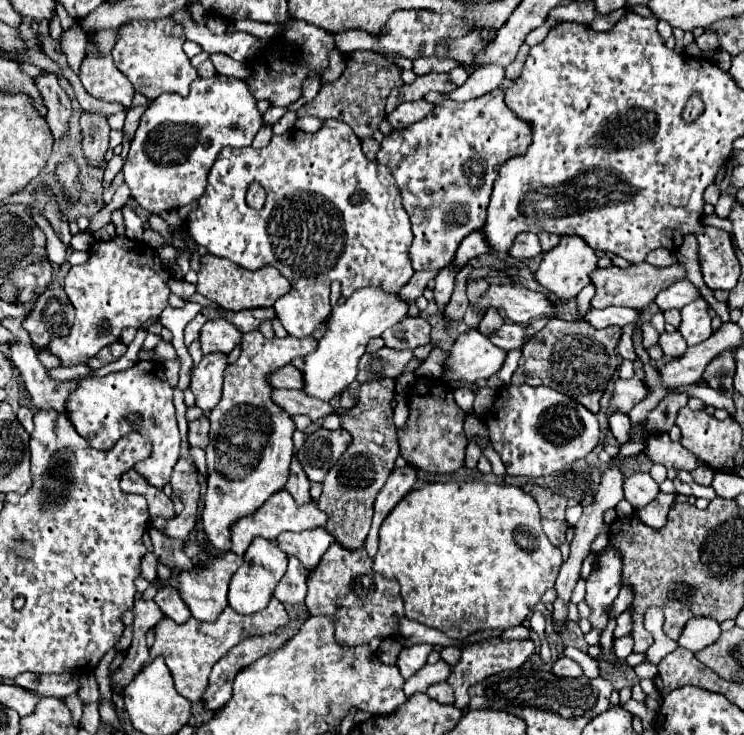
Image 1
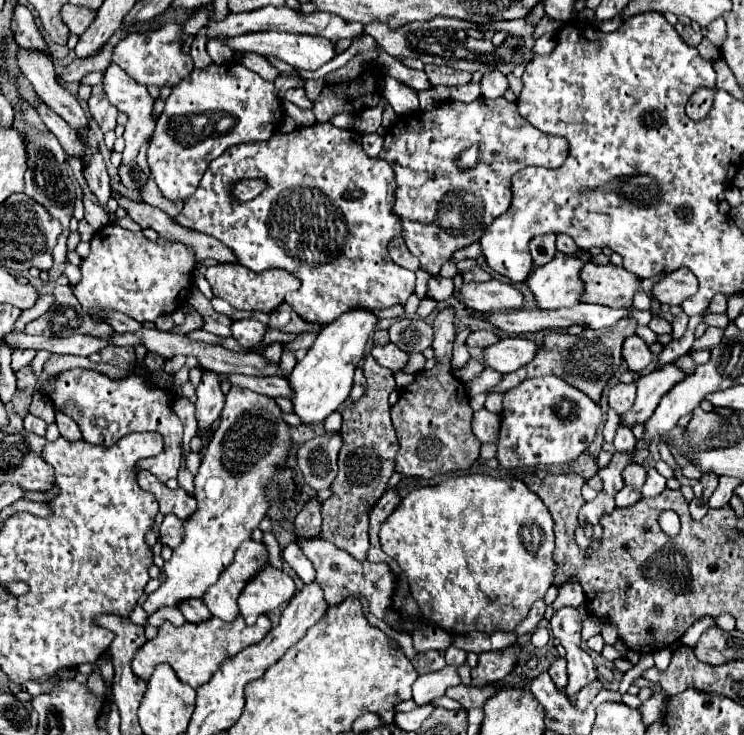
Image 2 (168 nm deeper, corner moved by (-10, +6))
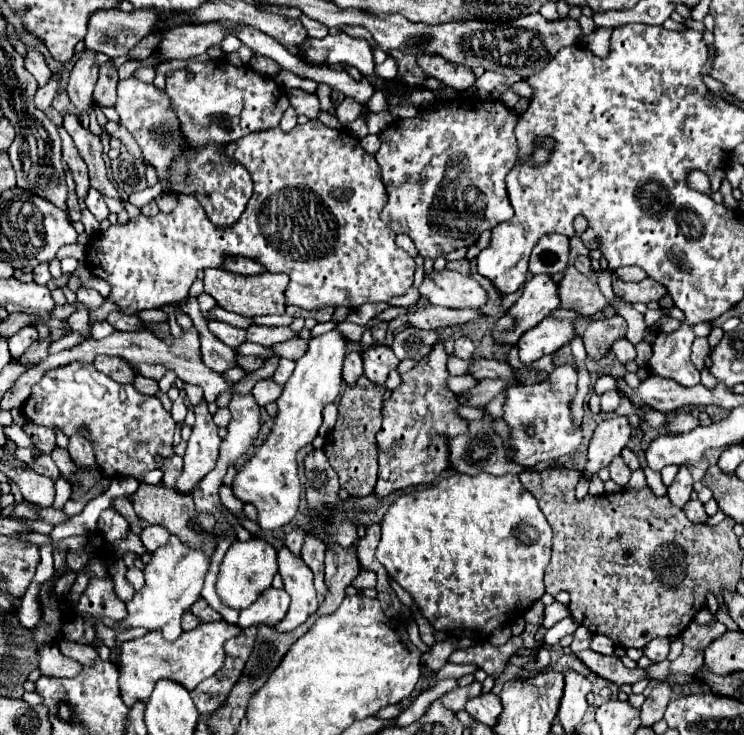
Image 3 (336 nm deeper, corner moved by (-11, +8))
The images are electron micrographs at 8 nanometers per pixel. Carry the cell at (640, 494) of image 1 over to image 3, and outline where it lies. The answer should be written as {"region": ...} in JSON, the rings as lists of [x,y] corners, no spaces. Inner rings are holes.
{"region":[[[620,456],[612,460],[612,464],[610,464],[610,478],[612,478],[618,486],[624,488],[624,486],[628,484],[628,480],[630,480],[630,474],[632,474],[632,470],[624,464],[624,460],[620,460]]]}

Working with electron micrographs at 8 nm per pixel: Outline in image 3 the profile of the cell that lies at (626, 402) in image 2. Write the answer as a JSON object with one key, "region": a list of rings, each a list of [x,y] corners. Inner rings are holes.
{"region":[[[610,390],[610,392],[604,392],[602,394],[602,412],[614,412],[620,404],[620,398],[622,394],[616,392],[616,390]]]}

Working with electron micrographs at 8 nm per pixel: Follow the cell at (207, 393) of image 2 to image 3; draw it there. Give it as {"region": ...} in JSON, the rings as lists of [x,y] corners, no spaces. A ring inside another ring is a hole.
{"region":[[[202,400],[196,408],[196,424],[192,428],[192,436],[188,440],[188,448],[184,454],[184,470],[176,482],[176,490],[192,492],[192,488],[204,478],[218,460],[220,436],[218,426],[212,420],[208,410],[208,402]]]}

